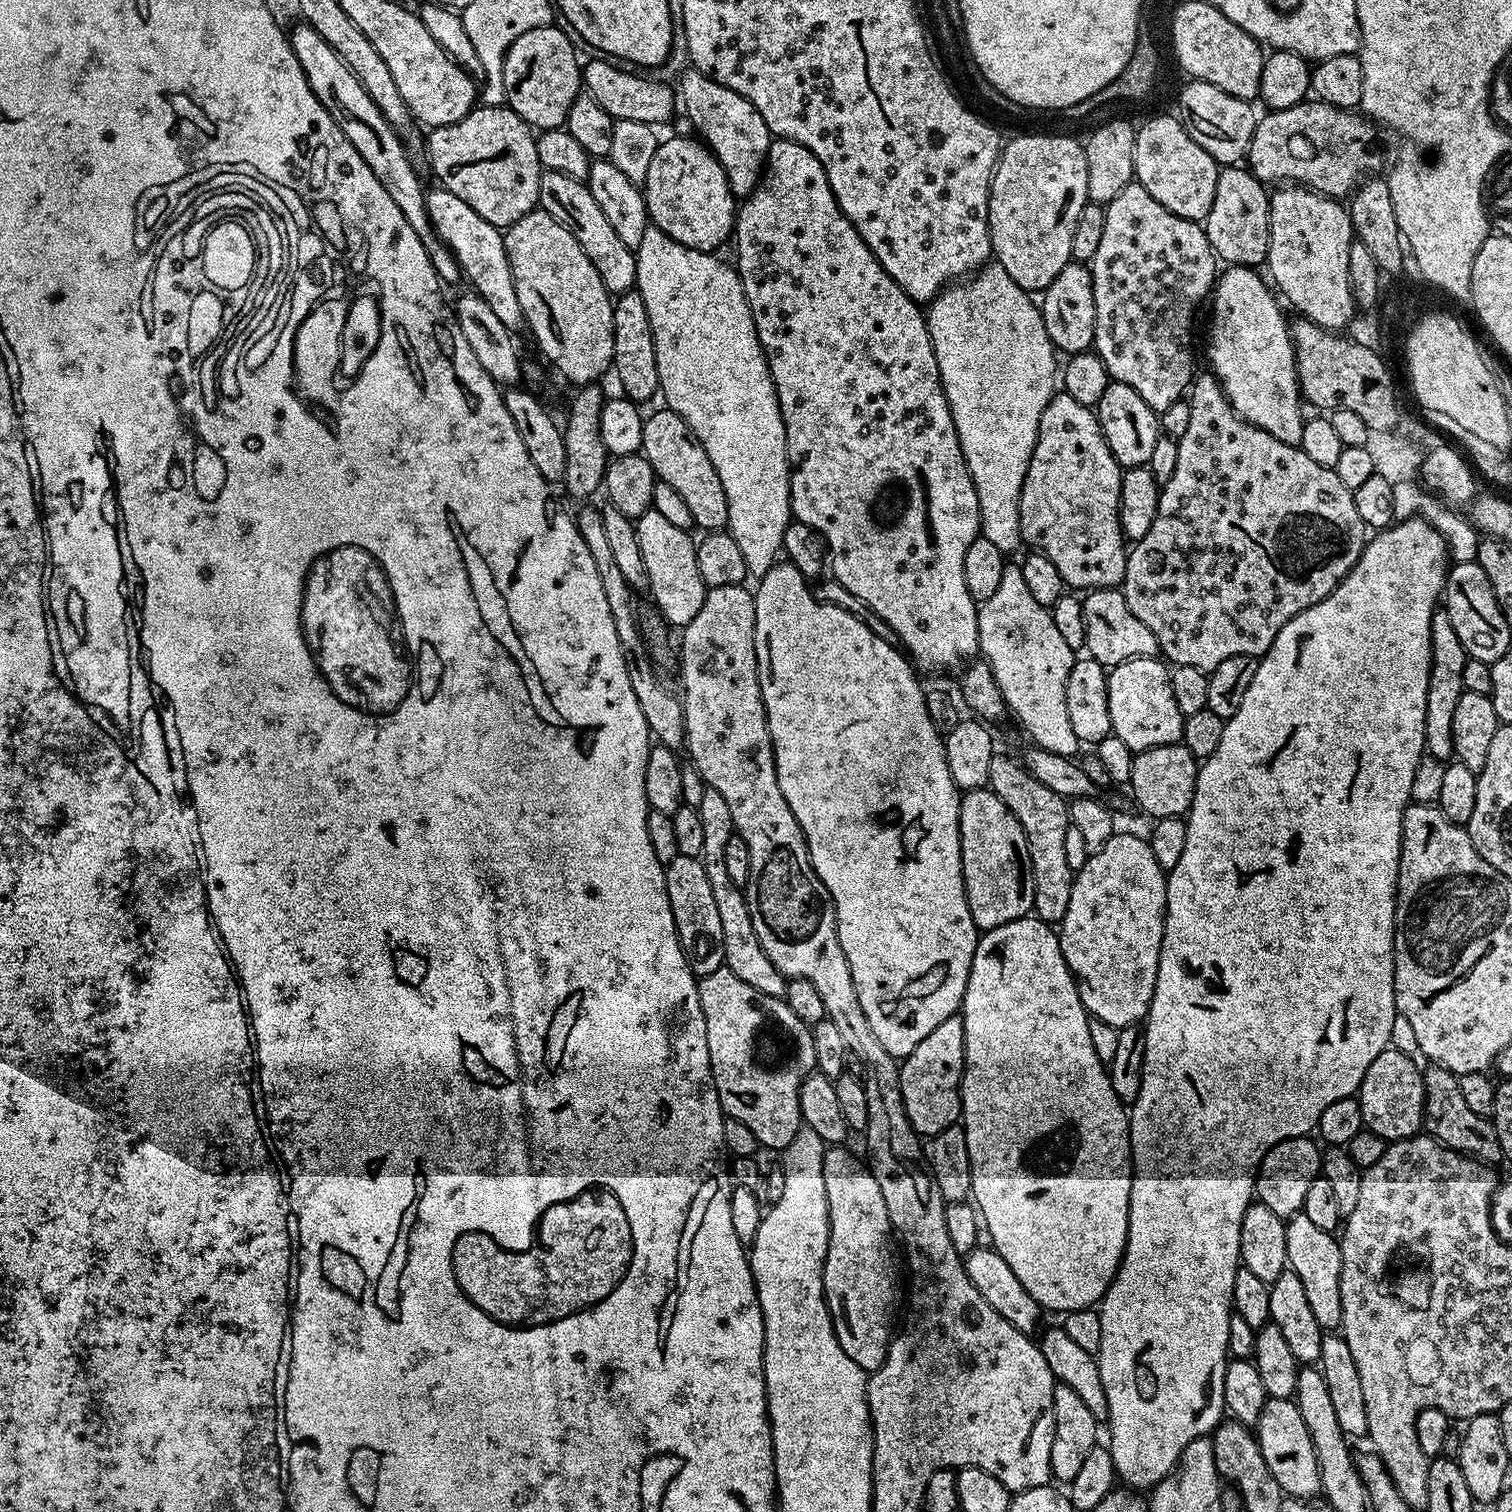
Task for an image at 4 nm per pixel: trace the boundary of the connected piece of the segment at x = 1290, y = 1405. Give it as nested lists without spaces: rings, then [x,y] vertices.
[[[1267,1397],[1265,1405],[1261,1408],[1261,1416],[1254,1425],[1254,1435],[1262,1450],[1262,1458],[1266,1458],[1266,1466],[1270,1466],[1270,1474],[1274,1474],[1274,1482],[1278,1482],[1280,1491],[1285,1497],[1311,1501],[1321,1495],[1318,1458],[1314,1454],[1314,1442],[1310,1442],[1310,1430],[1306,1430],[1306,1422],[1302,1422],[1302,1410],[1295,1399]]]

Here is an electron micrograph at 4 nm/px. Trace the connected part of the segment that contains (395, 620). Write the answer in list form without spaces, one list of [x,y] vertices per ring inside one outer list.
[[[342,546],[338,550],[328,552],[312,563],[312,569],[308,571],[308,578],[304,582],[304,605],[300,619],[304,622],[304,637],[308,643],[308,649],[316,659],[316,665],[320,668],[320,673],[328,681],[330,690],[344,704],[349,704],[351,708],[357,708],[359,712],[370,712],[373,716],[386,716],[389,712],[398,710],[402,702],[413,690],[418,690],[420,686],[420,660],[416,660],[417,652],[412,652],[412,644],[408,641],[408,628],[404,628],[404,612],[400,612],[400,600],[396,600],[396,584],[392,584],[392,579],[388,577],[388,568],[384,568],[384,563],[378,562],[366,550],[358,546]]]

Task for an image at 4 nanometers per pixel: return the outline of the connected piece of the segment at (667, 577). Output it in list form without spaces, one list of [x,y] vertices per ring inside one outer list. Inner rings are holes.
[[[653,511],[642,514],[635,526],[638,546],[642,546],[642,562],[646,562],[646,574],[650,574],[650,597],[661,612],[663,623],[682,630],[698,615],[698,610],[702,610],[706,591],[698,574],[697,541],[691,540],[693,537],[689,533],[678,530],[678,526],[672,525],[667,518],[662,518],[662,514]]]

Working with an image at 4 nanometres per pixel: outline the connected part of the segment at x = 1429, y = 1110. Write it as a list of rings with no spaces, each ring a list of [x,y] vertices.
[[[1433,1067],[1424,1078],[1424,1128],[1427,1135],[1439,1140],[1447,1148],[1471,1156],[1481,1162],[1496,1162],[1501,1159],[1500,1143],[1496,1127],[1486,1116],[1474,1114],[1462,1099],[1460,1077],[1444,1068]]]

